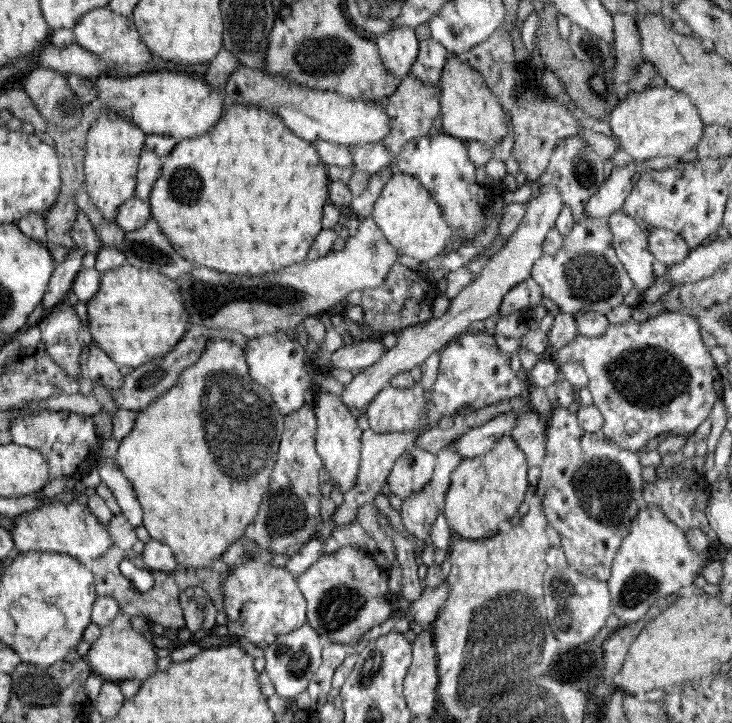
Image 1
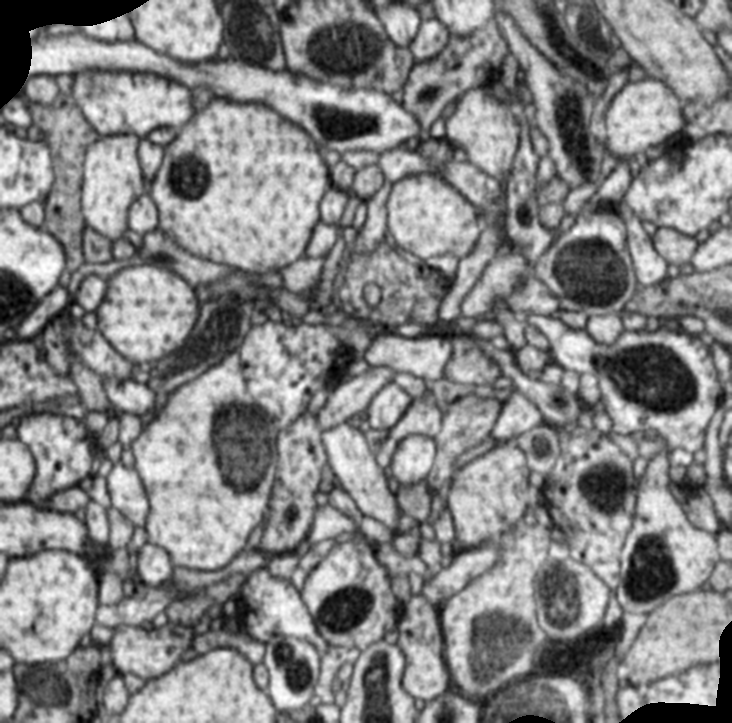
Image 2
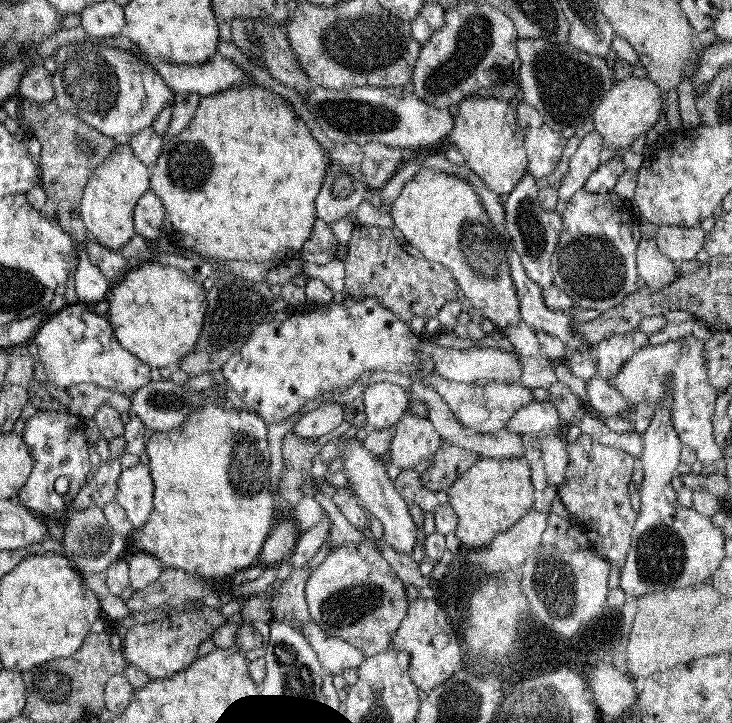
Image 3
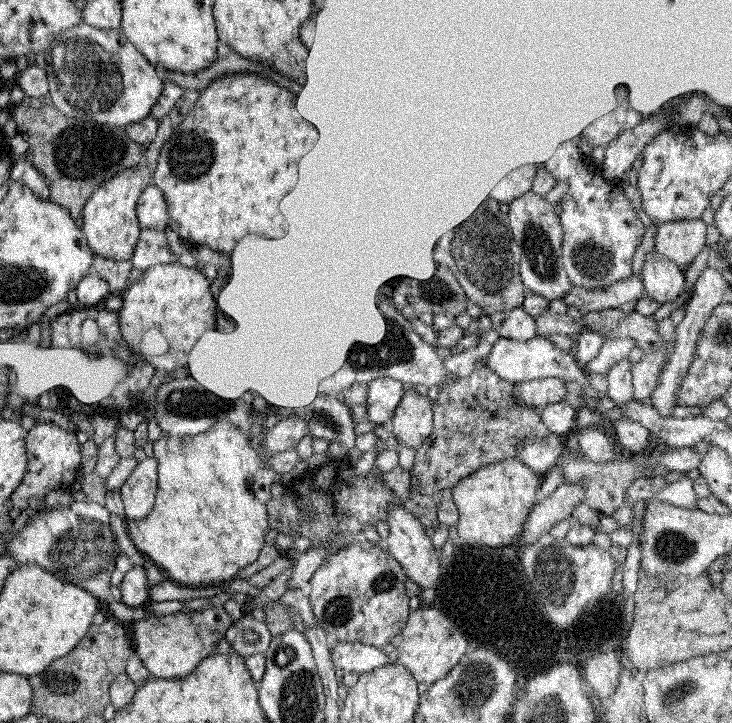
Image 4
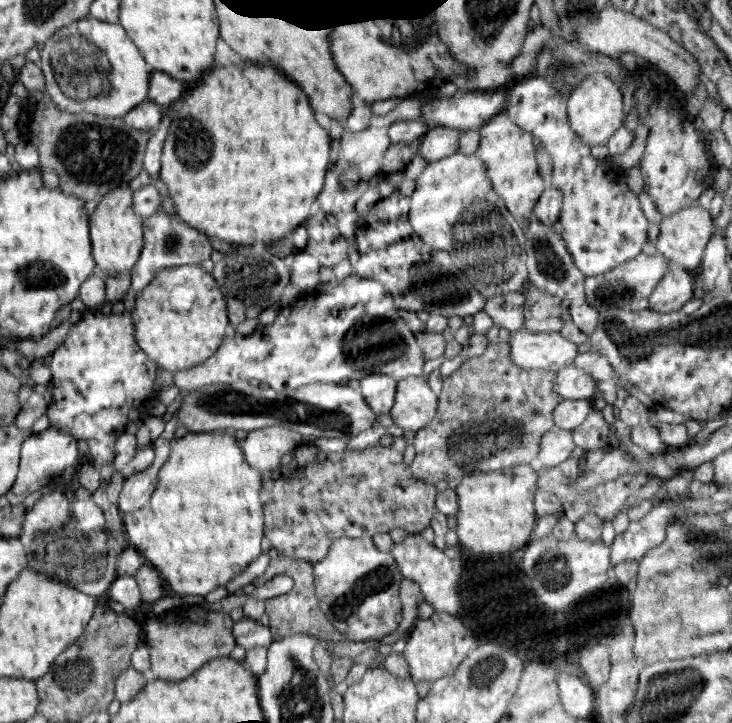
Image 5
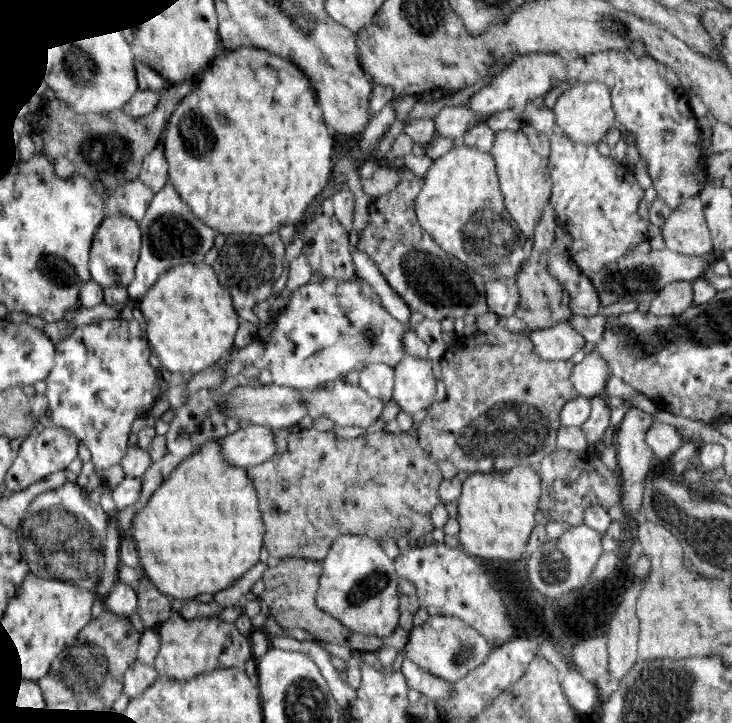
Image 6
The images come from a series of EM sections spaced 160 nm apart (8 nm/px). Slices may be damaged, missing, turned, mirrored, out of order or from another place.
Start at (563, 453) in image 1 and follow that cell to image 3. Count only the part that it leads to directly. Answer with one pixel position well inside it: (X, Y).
(596, 492)

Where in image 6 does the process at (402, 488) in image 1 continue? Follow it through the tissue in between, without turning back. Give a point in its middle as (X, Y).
(415, 381)

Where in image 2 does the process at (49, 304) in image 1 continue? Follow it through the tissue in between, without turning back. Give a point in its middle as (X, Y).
(59, 301)

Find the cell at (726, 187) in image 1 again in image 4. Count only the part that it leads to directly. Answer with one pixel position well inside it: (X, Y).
(682, 168)

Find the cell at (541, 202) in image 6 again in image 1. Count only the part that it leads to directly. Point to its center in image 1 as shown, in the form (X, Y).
(470, 111)

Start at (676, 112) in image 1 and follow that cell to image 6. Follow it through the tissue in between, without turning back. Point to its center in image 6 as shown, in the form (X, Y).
(585, 112)

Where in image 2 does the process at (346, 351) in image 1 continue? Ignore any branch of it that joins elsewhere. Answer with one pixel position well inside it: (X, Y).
(425, 357)

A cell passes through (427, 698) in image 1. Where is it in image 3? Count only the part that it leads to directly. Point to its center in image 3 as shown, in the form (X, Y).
(435, 654)

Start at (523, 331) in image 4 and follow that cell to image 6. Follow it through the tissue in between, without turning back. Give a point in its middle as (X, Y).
(502, 294)

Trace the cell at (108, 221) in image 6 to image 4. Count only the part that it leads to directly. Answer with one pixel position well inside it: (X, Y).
(110, 223)

